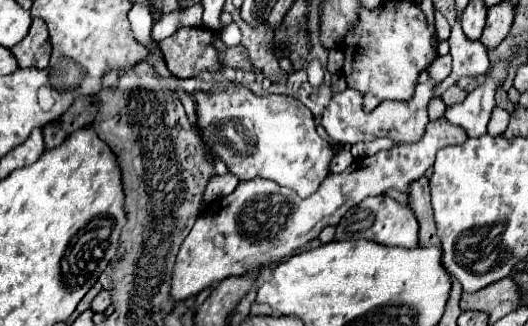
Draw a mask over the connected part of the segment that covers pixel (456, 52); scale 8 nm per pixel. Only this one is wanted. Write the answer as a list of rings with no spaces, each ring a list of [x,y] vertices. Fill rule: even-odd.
[[[460,23],[452,27],[450,55],[452,55],[452,75],[434,88],[436,97],[440,97],[450,86],[456,84],[460,77],[486,74],[491,65],[483,44],[479,40],[468,40]]]

